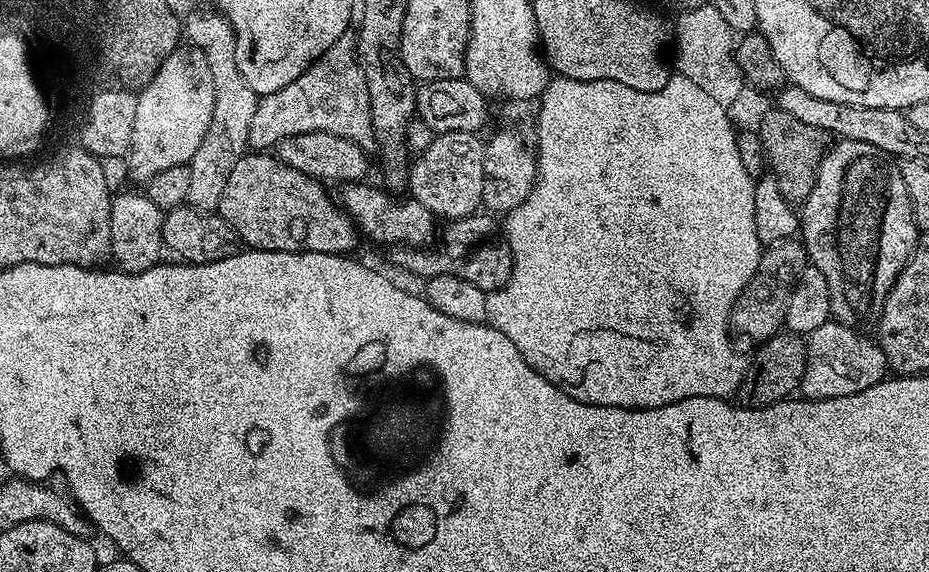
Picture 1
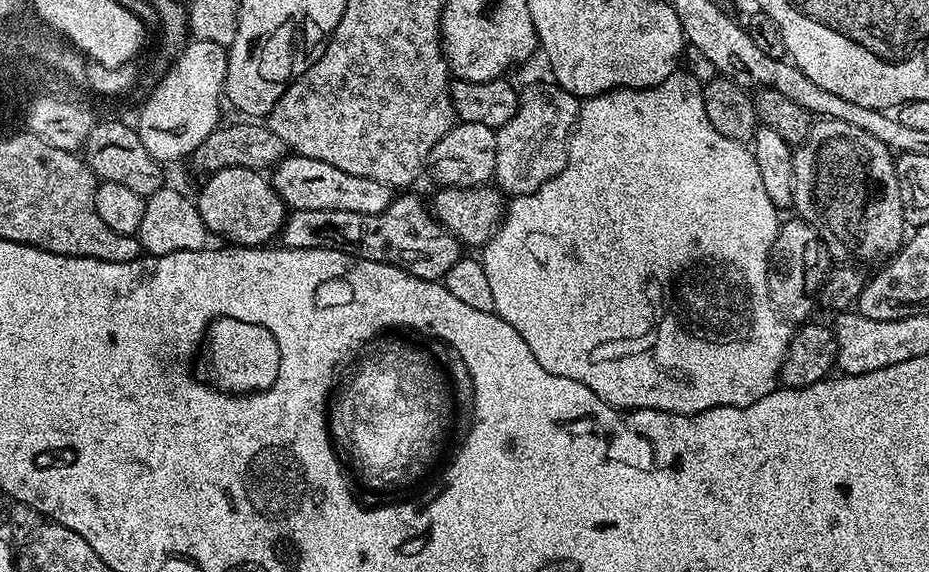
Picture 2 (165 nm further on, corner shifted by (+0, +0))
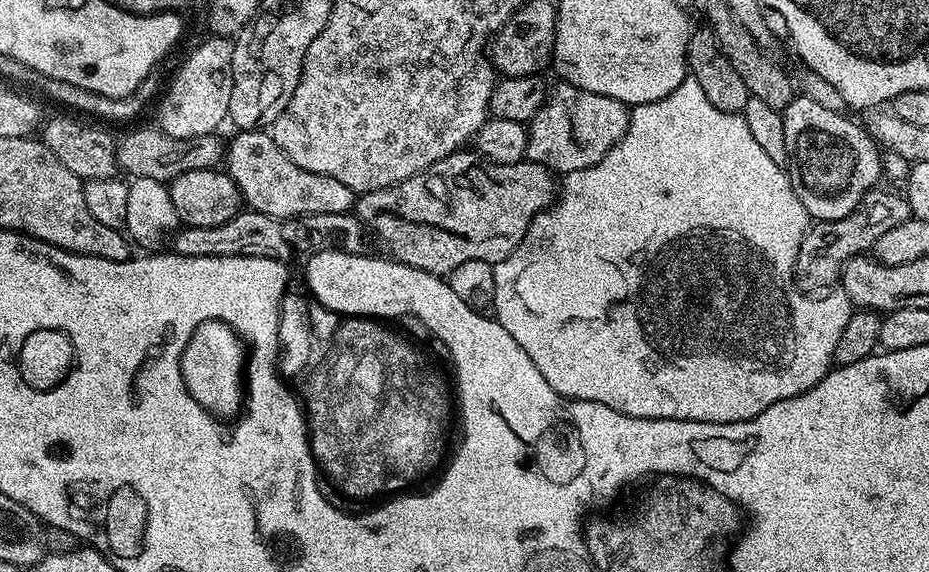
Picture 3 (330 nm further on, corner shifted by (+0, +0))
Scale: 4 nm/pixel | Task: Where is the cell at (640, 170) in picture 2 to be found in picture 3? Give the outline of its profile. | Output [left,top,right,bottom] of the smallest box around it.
[492,78,850,424]

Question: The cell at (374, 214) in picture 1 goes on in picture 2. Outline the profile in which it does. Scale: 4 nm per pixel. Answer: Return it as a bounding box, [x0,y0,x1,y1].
[270,154,394,214]

